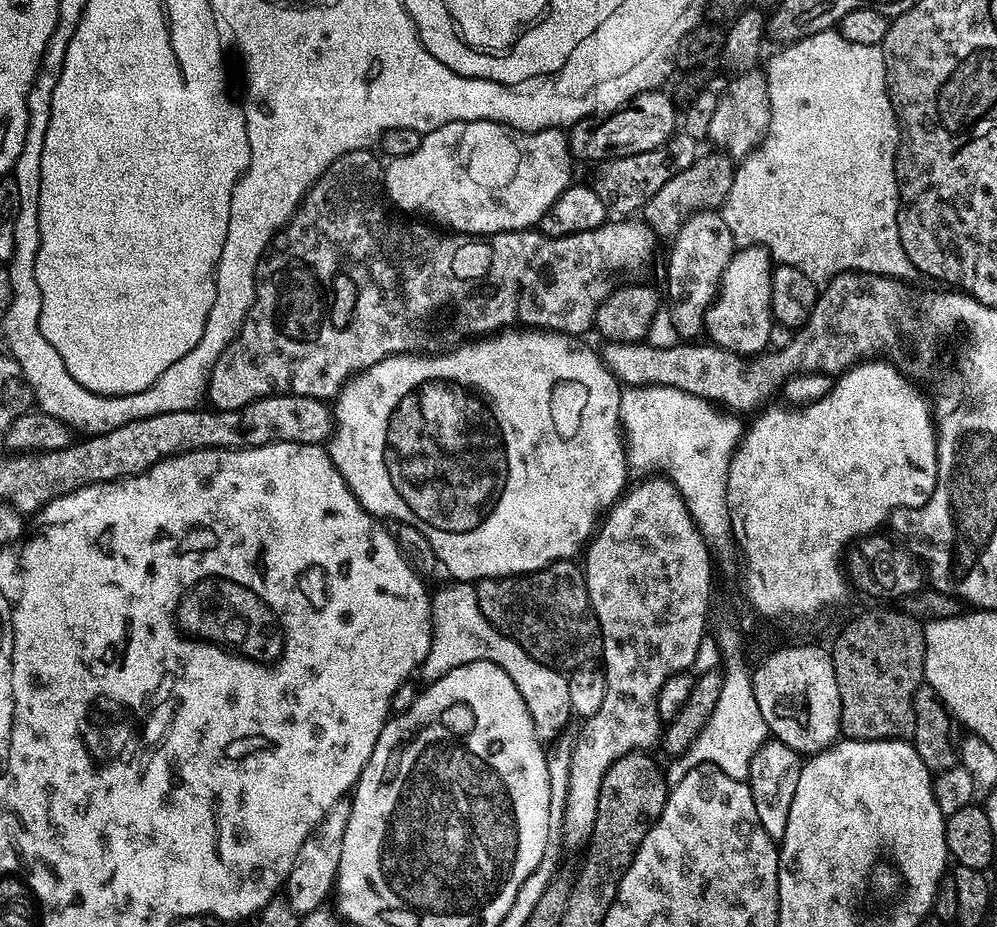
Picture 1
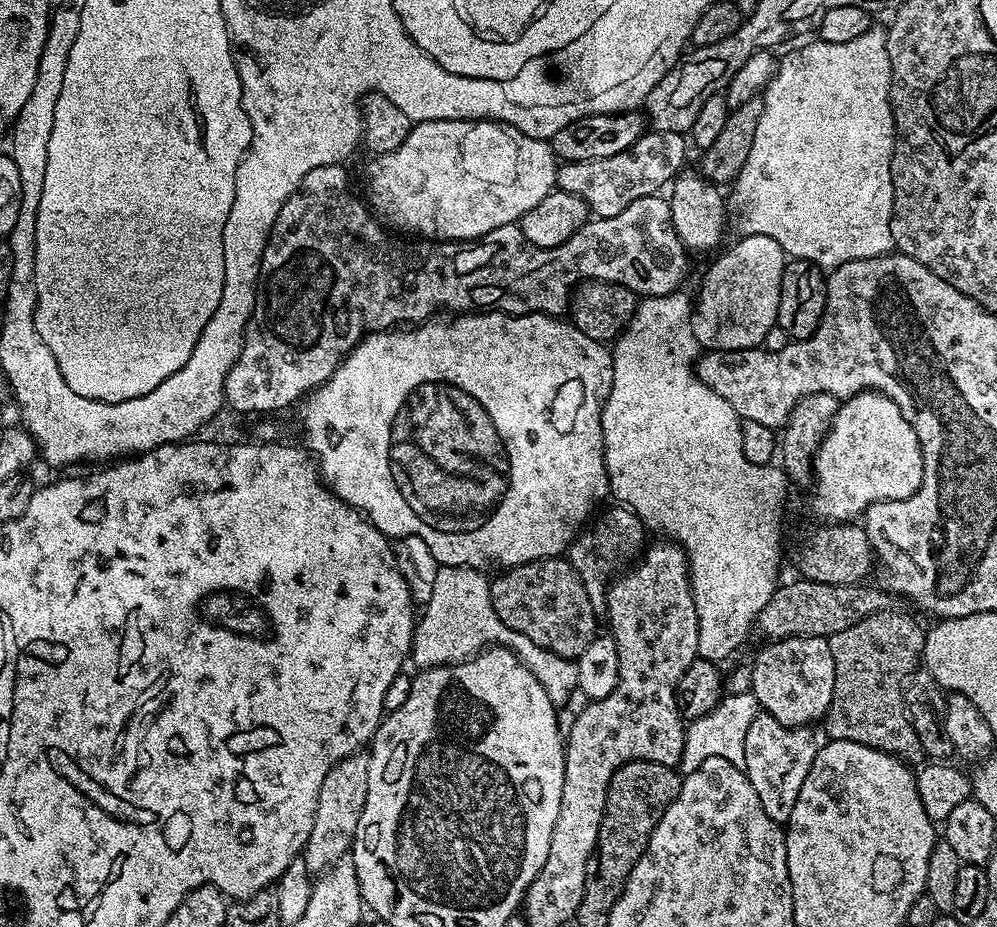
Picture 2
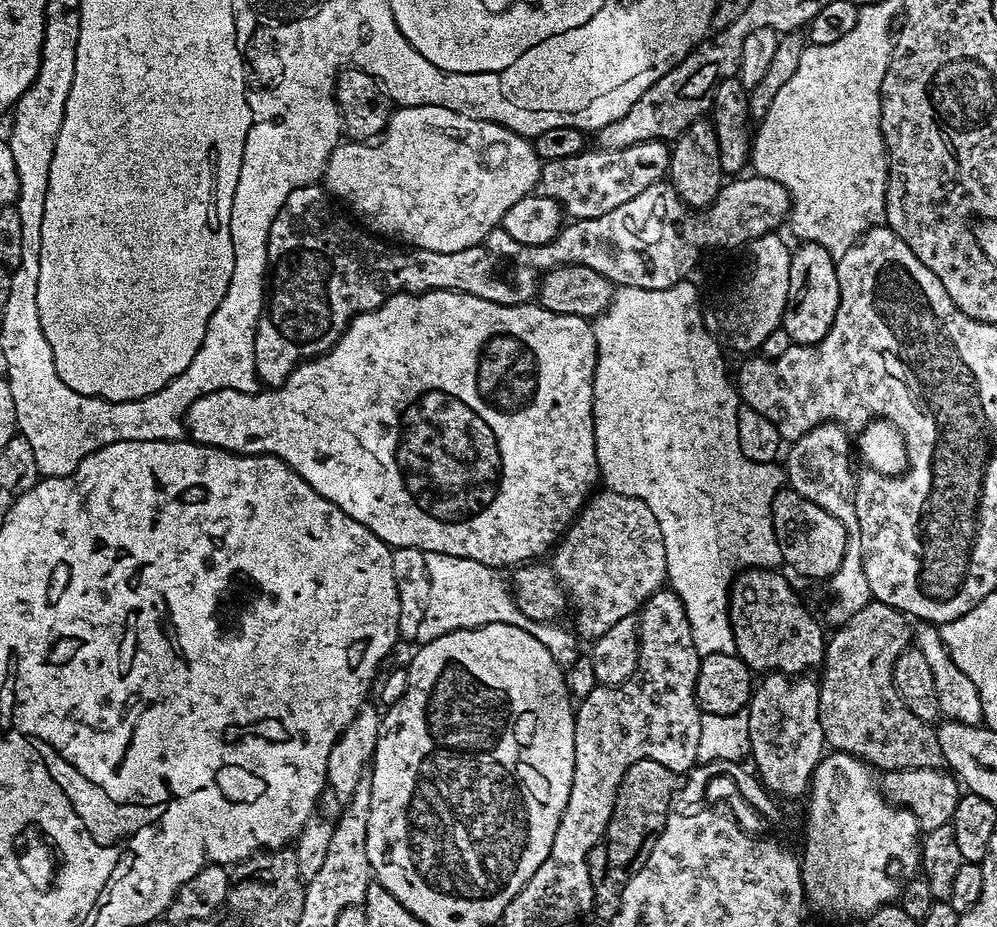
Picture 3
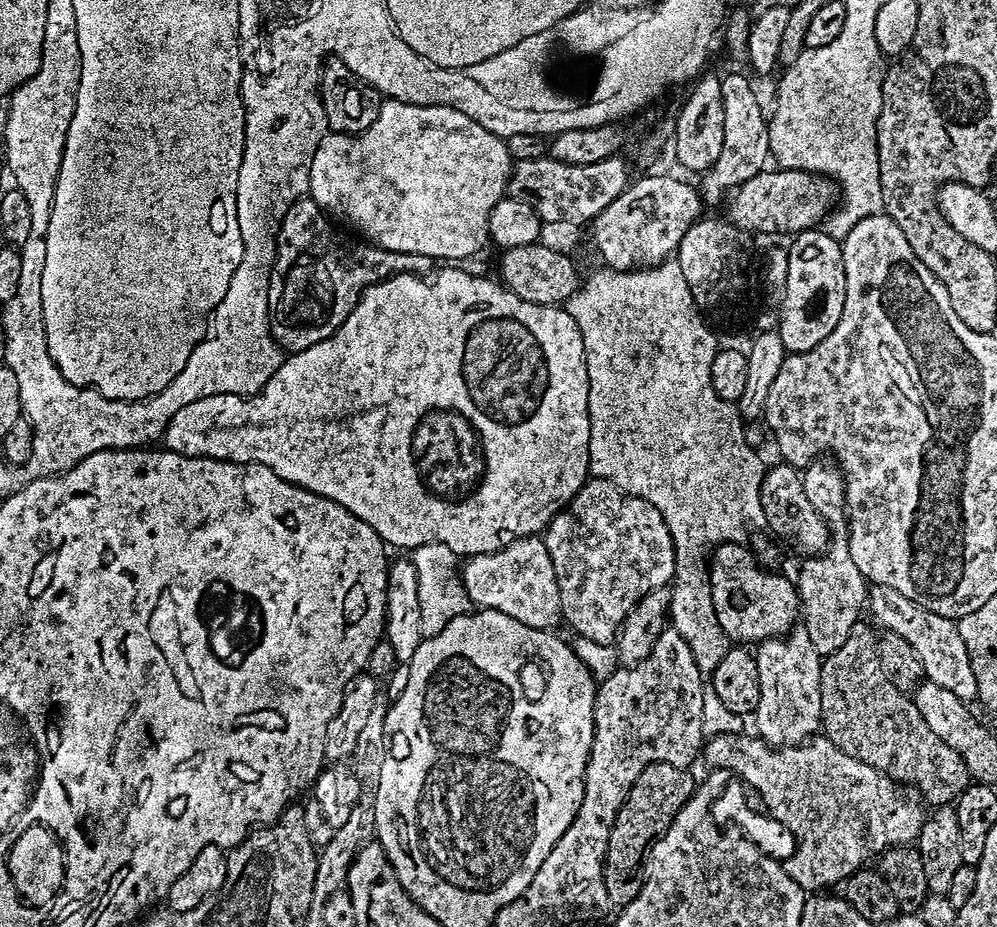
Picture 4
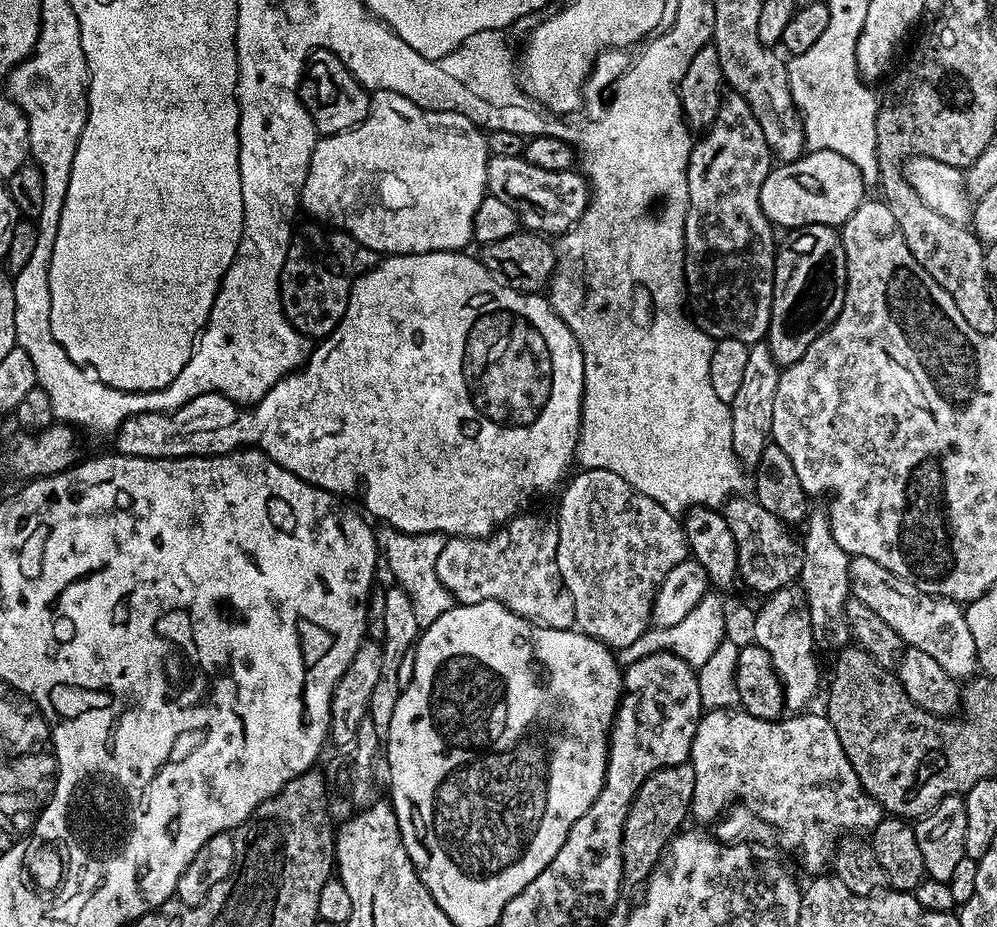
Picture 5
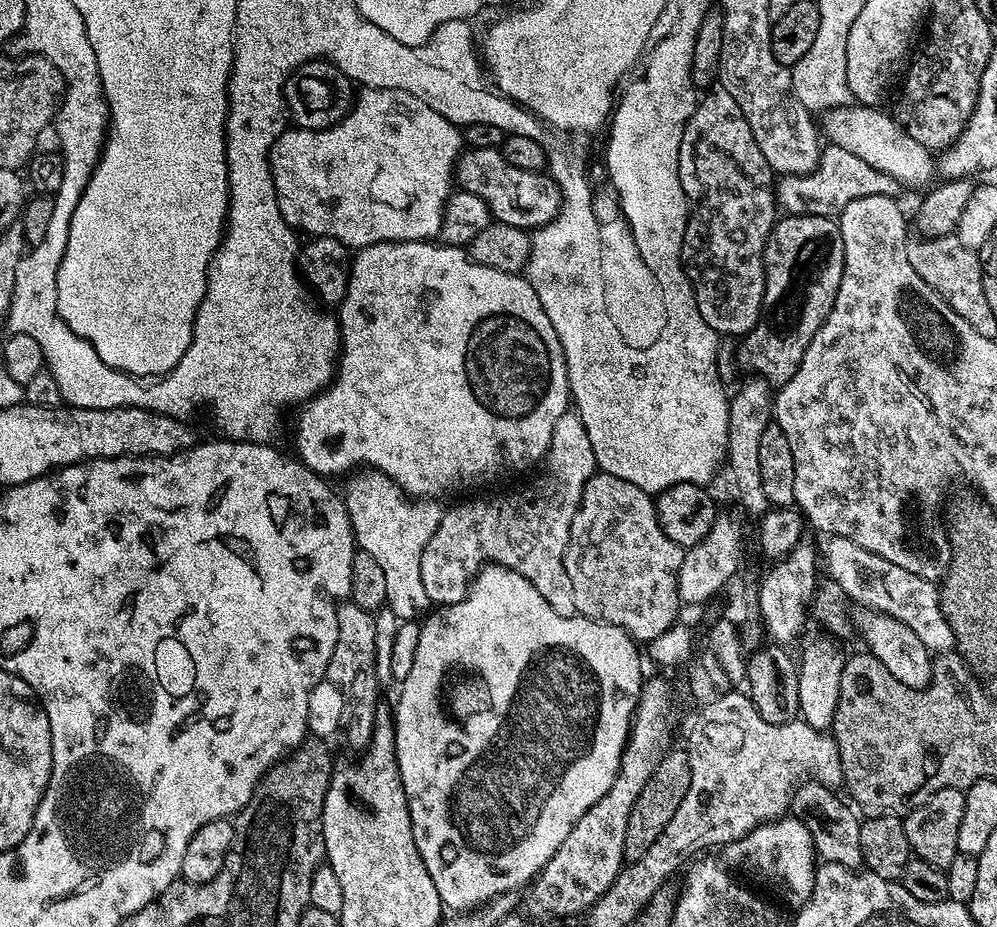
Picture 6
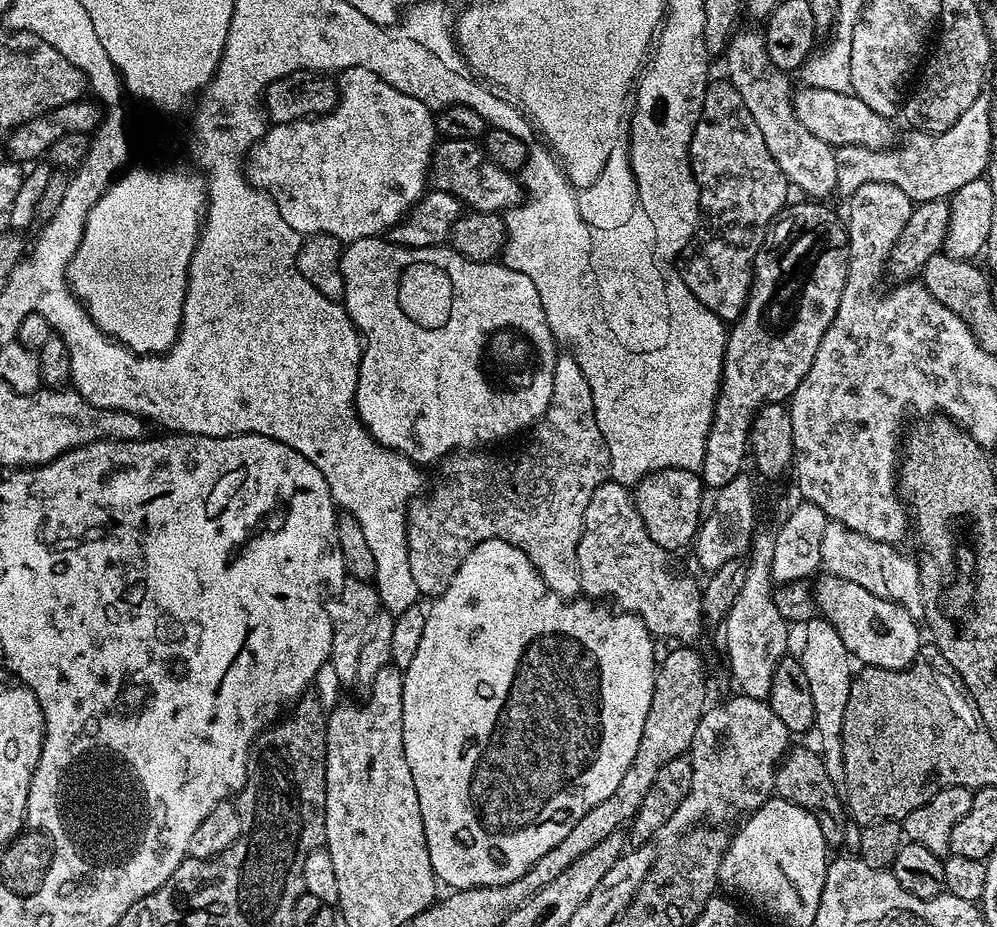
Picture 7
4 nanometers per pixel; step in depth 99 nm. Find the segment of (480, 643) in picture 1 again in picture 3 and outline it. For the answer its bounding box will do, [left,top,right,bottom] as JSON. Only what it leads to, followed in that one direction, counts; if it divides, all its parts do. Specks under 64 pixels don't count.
[416,552,577,666]

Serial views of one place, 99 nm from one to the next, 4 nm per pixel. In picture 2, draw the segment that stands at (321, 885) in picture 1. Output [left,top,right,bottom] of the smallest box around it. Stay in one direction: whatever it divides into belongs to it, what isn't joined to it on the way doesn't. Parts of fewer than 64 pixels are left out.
[302,750,370,874]

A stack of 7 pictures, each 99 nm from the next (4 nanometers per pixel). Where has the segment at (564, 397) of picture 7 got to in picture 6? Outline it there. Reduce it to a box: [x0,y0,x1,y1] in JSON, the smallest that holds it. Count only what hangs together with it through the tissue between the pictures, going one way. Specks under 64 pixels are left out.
[420,410,598,615]

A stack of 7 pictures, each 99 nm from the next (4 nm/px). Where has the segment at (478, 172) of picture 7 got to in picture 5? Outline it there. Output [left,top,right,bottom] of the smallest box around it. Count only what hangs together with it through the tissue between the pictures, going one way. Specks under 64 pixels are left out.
[486,155,590,234]

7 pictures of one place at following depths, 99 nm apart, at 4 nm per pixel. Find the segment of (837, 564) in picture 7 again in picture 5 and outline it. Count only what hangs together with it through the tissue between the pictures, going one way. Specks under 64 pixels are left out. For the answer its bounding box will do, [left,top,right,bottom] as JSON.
[848,556,977,681]

